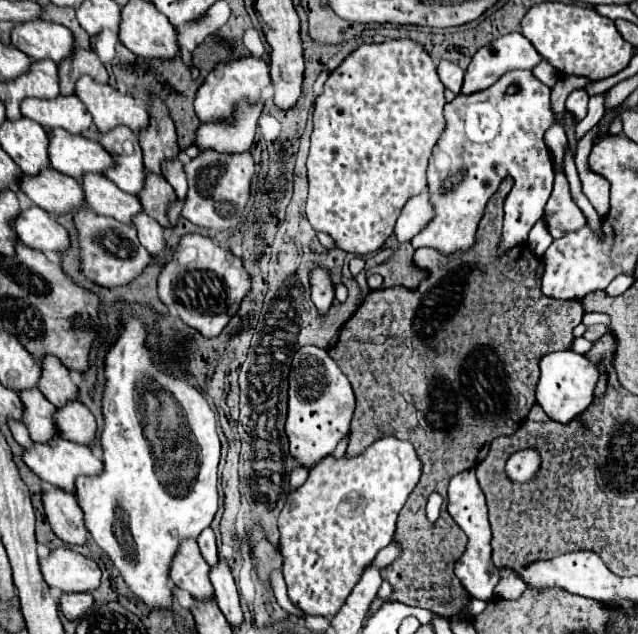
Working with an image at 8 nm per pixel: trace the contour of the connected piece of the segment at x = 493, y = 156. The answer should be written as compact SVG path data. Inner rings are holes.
M508 71L492 87L478 91L476 95L474 93L458 95L452 103L446 103L444 117L446 117L446 129L440 141L436 143L428 165L428 189L430 189L430 201L434 203L436 209L436 217L424 231L420 231L412 239L412 247L414 249L432 247L442 255L452 255L456 251L472 249L476 241L474 237L478 223L484 215L484 207L488 203L488 197L492 197L492 191L486 191L486 175L510 175L514 179L514 185L504 202L502 239L494 255L500 257L508 249L524 245L528 241L530 229L542 217L554 185L552 159L544 143L544 133L554 123L554 113L550 111L550 87L538 81L530 71ZM512 83L518 83L520 91L508 95L506 89Z

